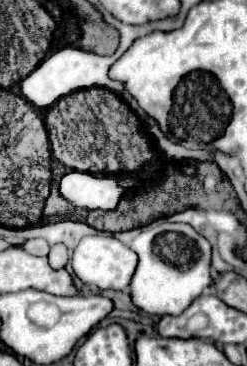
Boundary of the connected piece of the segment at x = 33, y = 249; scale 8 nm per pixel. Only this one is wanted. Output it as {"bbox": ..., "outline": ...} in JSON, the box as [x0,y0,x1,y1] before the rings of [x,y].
{"bbox":[20,239,50,256],"outline":[[[36,239],[27,240],[20,247],[29,254],[35,256],[48,256],[50,252],[49,244],[46,242],[37,243]]]}

